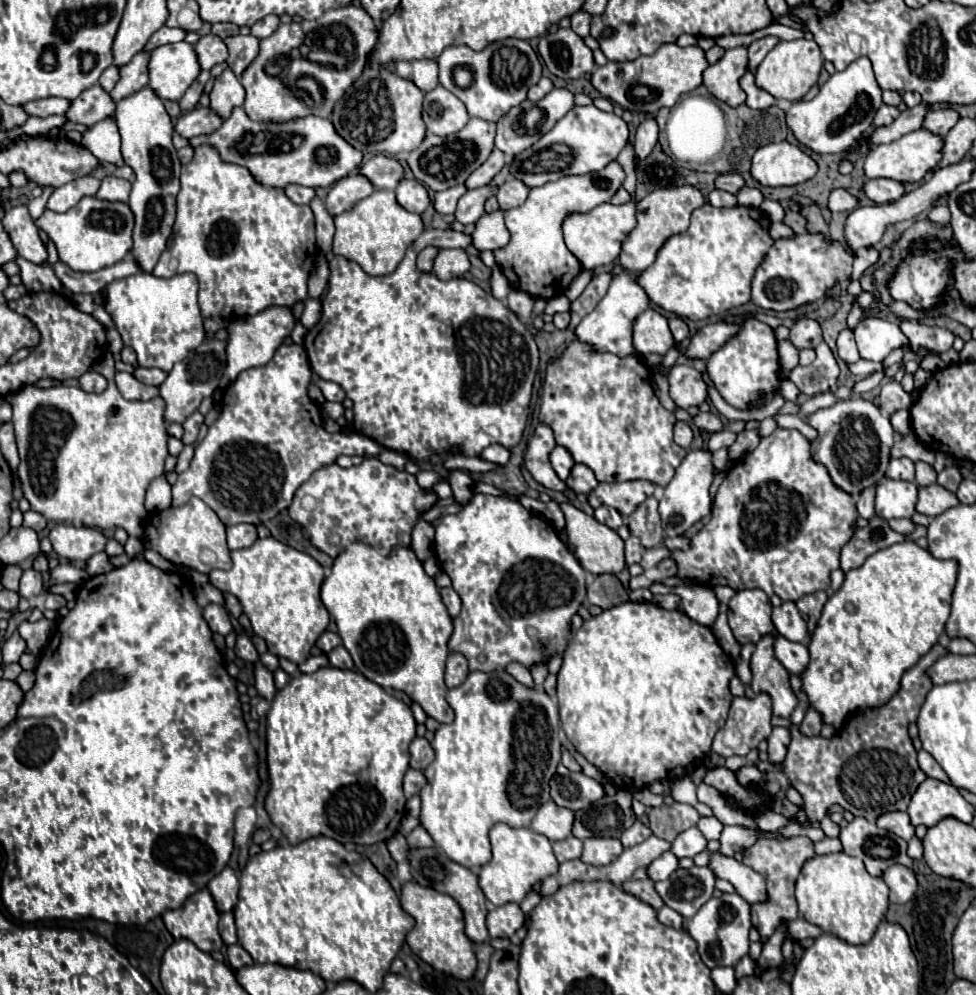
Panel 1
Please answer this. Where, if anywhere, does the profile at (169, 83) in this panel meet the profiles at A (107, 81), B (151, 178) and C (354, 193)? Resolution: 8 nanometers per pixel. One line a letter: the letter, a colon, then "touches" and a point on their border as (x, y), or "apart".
A: apart
B: touches (155, 92)
C: apart

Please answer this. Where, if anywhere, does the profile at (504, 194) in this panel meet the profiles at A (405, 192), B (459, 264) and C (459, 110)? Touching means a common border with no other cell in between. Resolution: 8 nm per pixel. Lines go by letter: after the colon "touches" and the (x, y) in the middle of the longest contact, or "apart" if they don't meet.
A: apart
B: apart
C: apart

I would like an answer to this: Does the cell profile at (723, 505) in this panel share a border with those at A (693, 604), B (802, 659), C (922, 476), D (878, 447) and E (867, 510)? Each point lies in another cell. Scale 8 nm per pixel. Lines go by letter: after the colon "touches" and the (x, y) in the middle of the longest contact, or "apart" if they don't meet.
A: touches (702, 585)
B: touches (790, 640)
C: apart
D: touches (828, 473)
E: touches (856, 507)

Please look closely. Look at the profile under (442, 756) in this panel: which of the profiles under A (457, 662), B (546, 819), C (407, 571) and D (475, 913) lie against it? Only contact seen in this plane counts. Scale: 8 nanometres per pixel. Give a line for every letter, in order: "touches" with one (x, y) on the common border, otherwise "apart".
A: touches (460, 683)
B: touches (537, 810)
C: touches (451, 707)
D: touches (452, 859)

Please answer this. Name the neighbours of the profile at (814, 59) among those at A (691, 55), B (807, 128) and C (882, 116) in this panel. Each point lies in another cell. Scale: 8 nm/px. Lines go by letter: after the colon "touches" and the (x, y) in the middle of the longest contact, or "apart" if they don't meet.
A: apart
B: touches (796, 101)
C: apart

